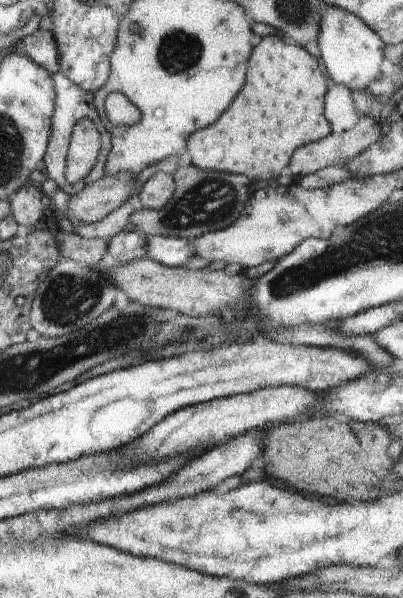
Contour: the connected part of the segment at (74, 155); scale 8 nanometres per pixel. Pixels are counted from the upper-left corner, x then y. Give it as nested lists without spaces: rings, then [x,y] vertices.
[[[81,119],[73,129],[66,157],[66,180],[80,182],[94,168],[100,154],[100,135],[92,120]]]

